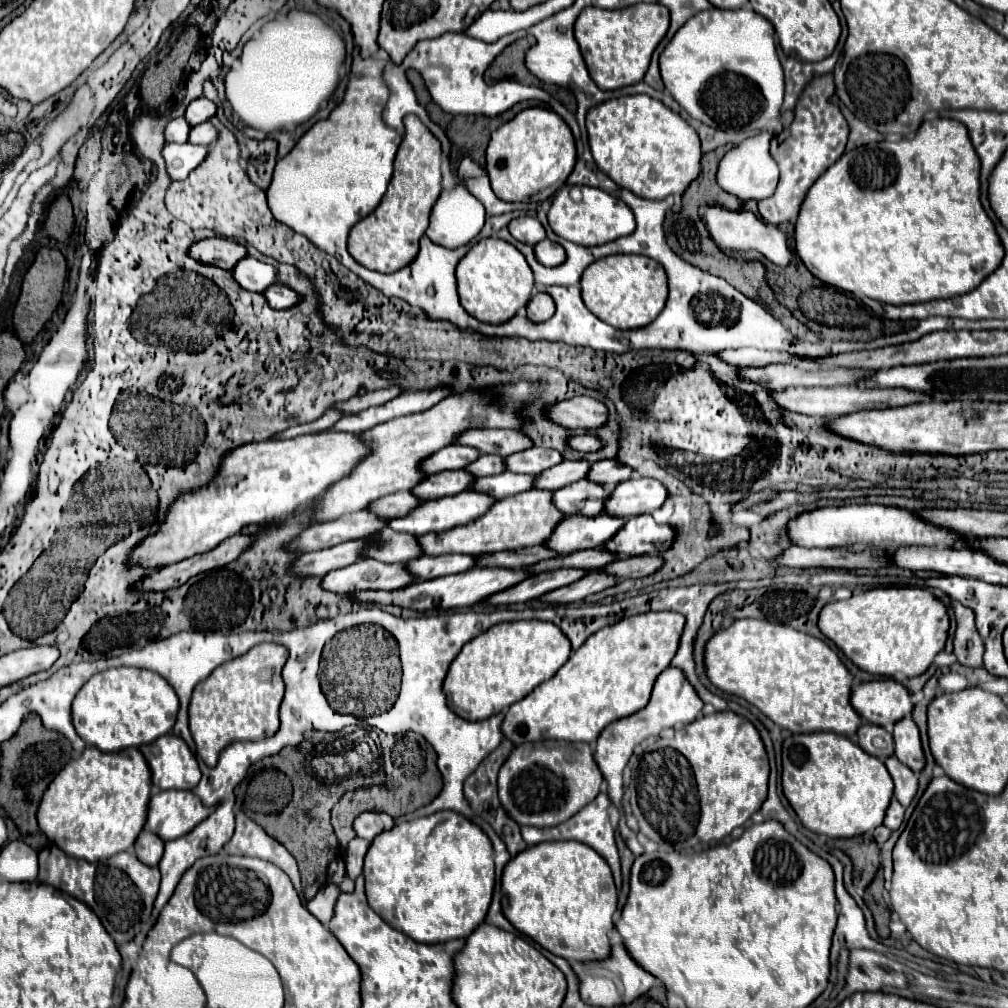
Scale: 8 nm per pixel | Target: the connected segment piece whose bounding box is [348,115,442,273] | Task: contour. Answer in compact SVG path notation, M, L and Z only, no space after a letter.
M406 115L404 117L404 137L402 143L398 147L396 159L394 159L394 175L390 179L388 191L384 193L380 205L364 219L358 221L350 235L348 235L348 251L350 255L362 263L364 267L368 267L370 271L378 271L378 273L392 273L398 271L400 267L408 265L418 251L418 241L424 235L426 227L428 227L428 215L432 205L436 203L440 191L442 191L442 175L440 175L440 141L422 125L422 121L416 115Z

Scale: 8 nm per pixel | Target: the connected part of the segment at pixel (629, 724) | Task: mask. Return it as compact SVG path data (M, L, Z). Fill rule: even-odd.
M668 667L666 671L662 671L656 681L654 681L654 689L652 689L652 695L650 695L650 701L646 707L642 707L640 711L636 711L636 715L628 715L628 717L622 717L614 723L610 723L598 737L596 741L596 749L594 749L594 761L600 769L600 773L604 775L604 779L608 781L608 795L610 795L610 801L614 805L620 803L622 799L622 771L632 755L632 749L644 741L646 737L650 735L658 735L662 729L668 729L676 723L692 723L700 711L702 711L702 701L700 697L696 695L694 687L686 681L684 673L680 669L674 669L674 667Z

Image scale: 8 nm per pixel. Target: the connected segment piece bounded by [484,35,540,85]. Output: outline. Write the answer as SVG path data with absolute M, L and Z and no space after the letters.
M526 35L512 45L508 45L486 69L486 83L490 81L500 81L500 79L512 79L524 85L540 85L540 81L526 69L524 65L524 55L526 51L534 45L534 37Z

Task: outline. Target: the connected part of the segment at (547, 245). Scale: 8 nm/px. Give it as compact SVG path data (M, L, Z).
M544 239L544 241L536 243L534 245L534 255L540 263L544 263L548 267L554 267L556 263L562 263L566 259L564 249L558 243L552 243L550 239Z

